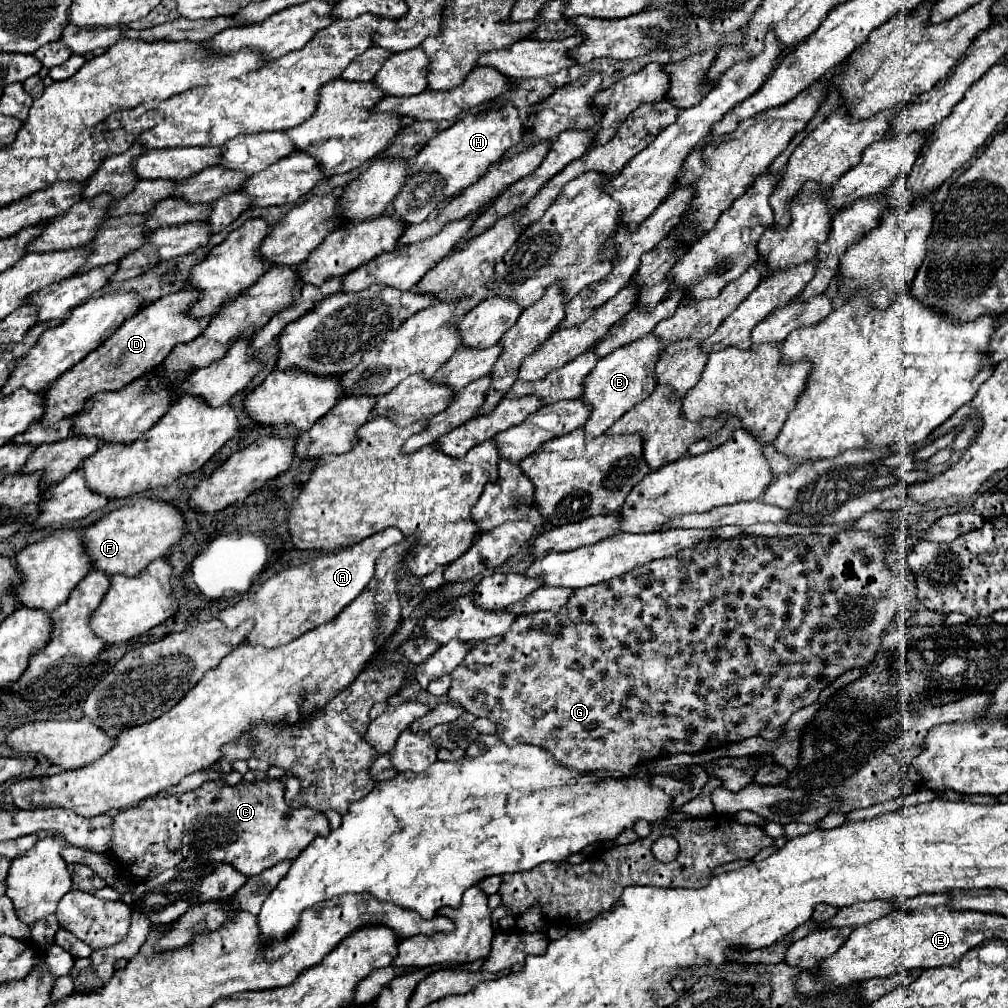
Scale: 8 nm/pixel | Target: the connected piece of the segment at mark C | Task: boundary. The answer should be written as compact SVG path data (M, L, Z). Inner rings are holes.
M207 780L197 790L145 800L137 808L129 808L115 816L115 832L113 844L105 852L109 858L117 858L129 872L137 878L153 878L161 872L175 868L181 860L215 860L229 862L245 876L255 876L283 860L295 860L317 836L327 836L331 832L329 822L323 812L311 808L291 808L283 800L283 788L279 782L273 782L273 790L267 780L239 782L237 786L229 786L225 780Z

